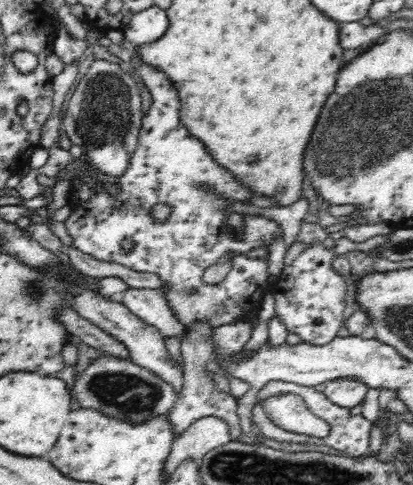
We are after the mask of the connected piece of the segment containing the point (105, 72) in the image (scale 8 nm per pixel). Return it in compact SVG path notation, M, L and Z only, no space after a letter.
M98 58L81 78L66 108L63 124L71 144L88 151L98 169L110 175L126 172L136 148L143 114L142 97L134 79L122 66Z

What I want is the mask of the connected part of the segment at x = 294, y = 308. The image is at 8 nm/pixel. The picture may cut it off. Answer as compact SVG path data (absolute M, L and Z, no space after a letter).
M320 240L312 242L306 247L299 256L286 266L282 275L276 280L273 290L275 299L276 316L279 316L284 325L288 328L290 334L296 334L301 341L310 342L311 344L328 344L331 342L343 326L344 312L346 312L346 298L352 290L351 280L346 276L340 276L334 270L334 262L336 262L338 254L324 247L324 243Z

